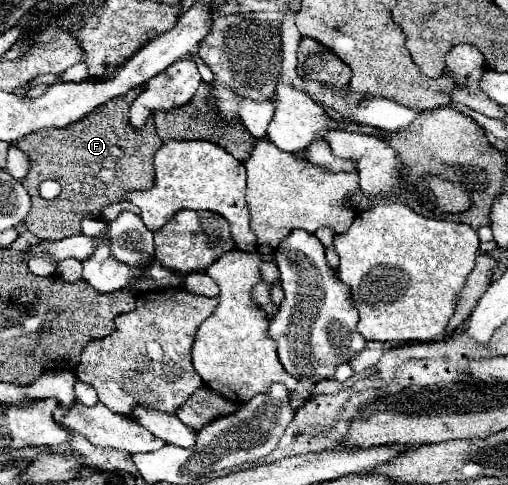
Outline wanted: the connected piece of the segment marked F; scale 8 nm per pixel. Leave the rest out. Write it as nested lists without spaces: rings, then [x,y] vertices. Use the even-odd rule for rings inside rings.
[[[144,85],[96,107],[74,125],[54,129],[52,133],[44,133],[42,129],[16,143],[32,161],[30,171],[22,181],[32,197],[32,209],[24,219],[24,225],[32,235],[44,241],[70,237],[72,231],[76,233],[80,229],[84,217],[100,219],[102,209],[110,203],[124,201],[126,191],[150,189],[154,185],[154,153],[162,147],[162,139],[154,127],[154,115],[148,117],[146,125],[140,129],[132,127],[128,121],[130,105],[140,91],[144,91]],[[46,179],[54,179],[62,185],[62,193],[56,199],[40,197],[38,187]]]

